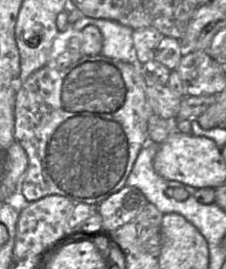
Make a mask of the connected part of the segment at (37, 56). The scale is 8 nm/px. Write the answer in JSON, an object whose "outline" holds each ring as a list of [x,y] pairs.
{"outline":[[[57,28],[44,29],[40,34],[40,45],[31,46],[31,41],[24,42],[18,37],[17,46],[20,54],[20,76],[19,80],[23,84],[27,78],[35,71],[50,64],[50,53],[53,42],[58,36]]]}

